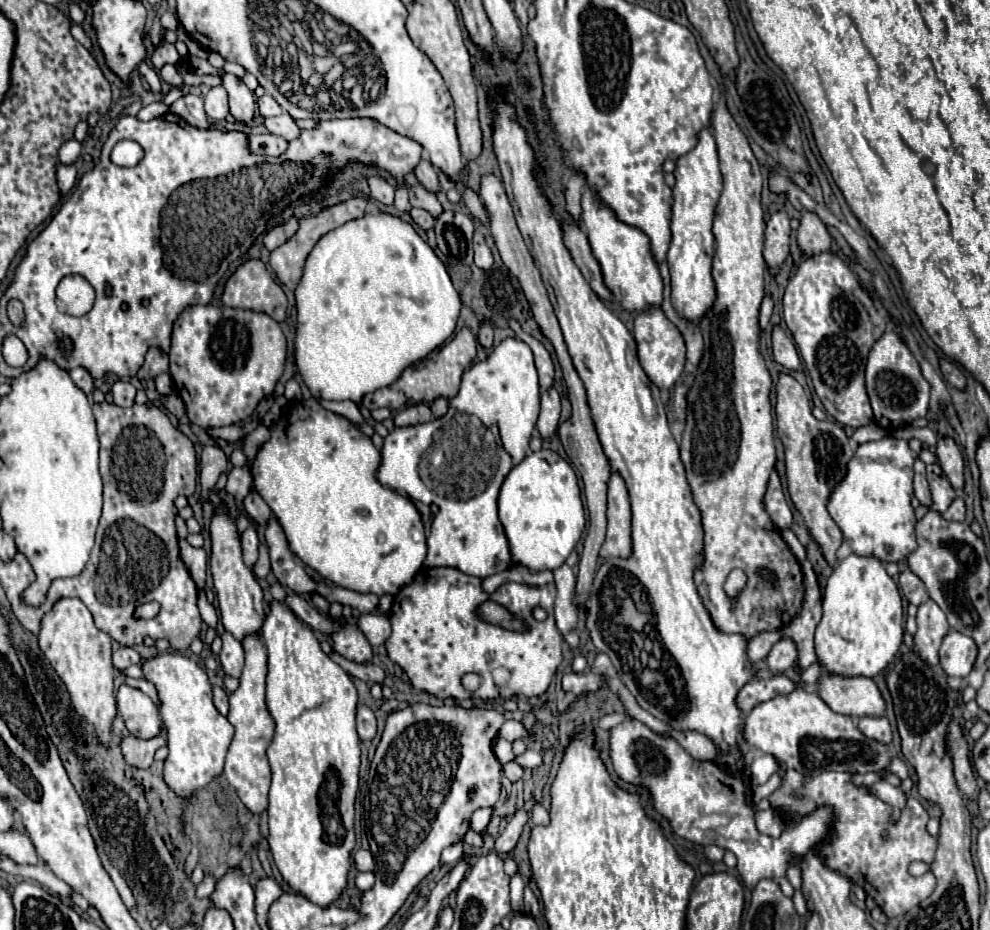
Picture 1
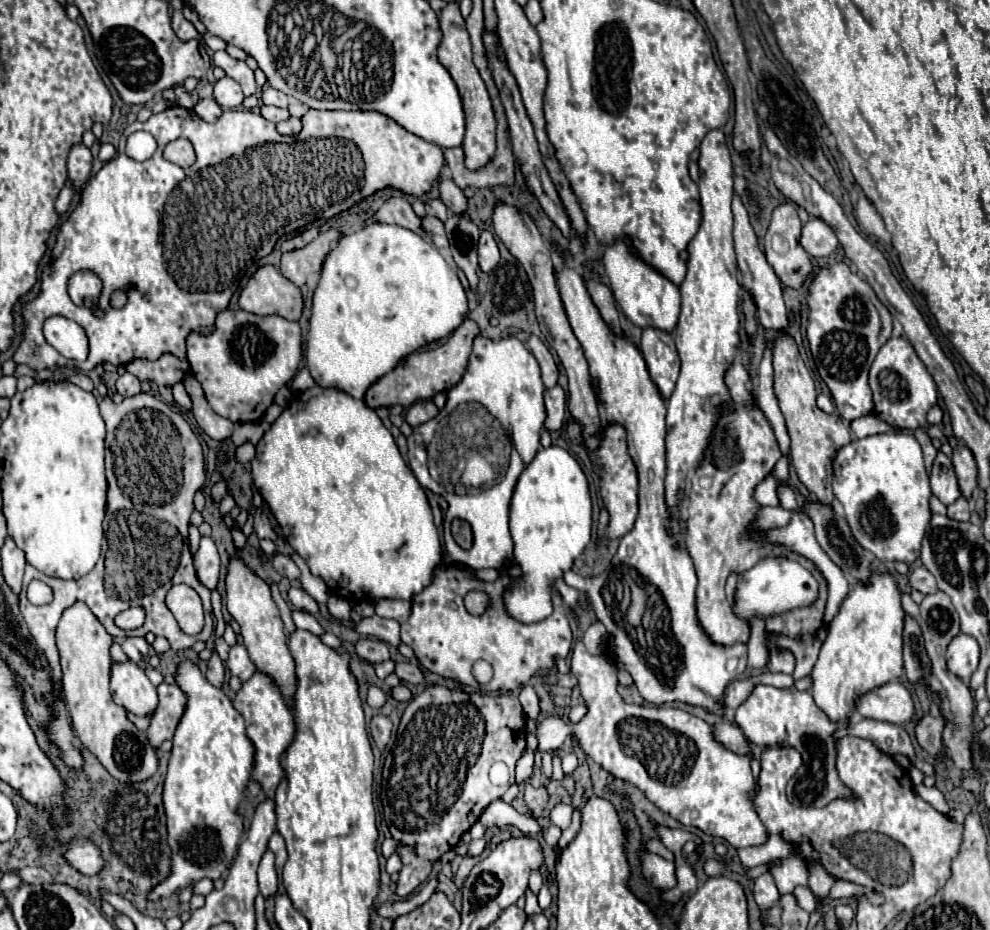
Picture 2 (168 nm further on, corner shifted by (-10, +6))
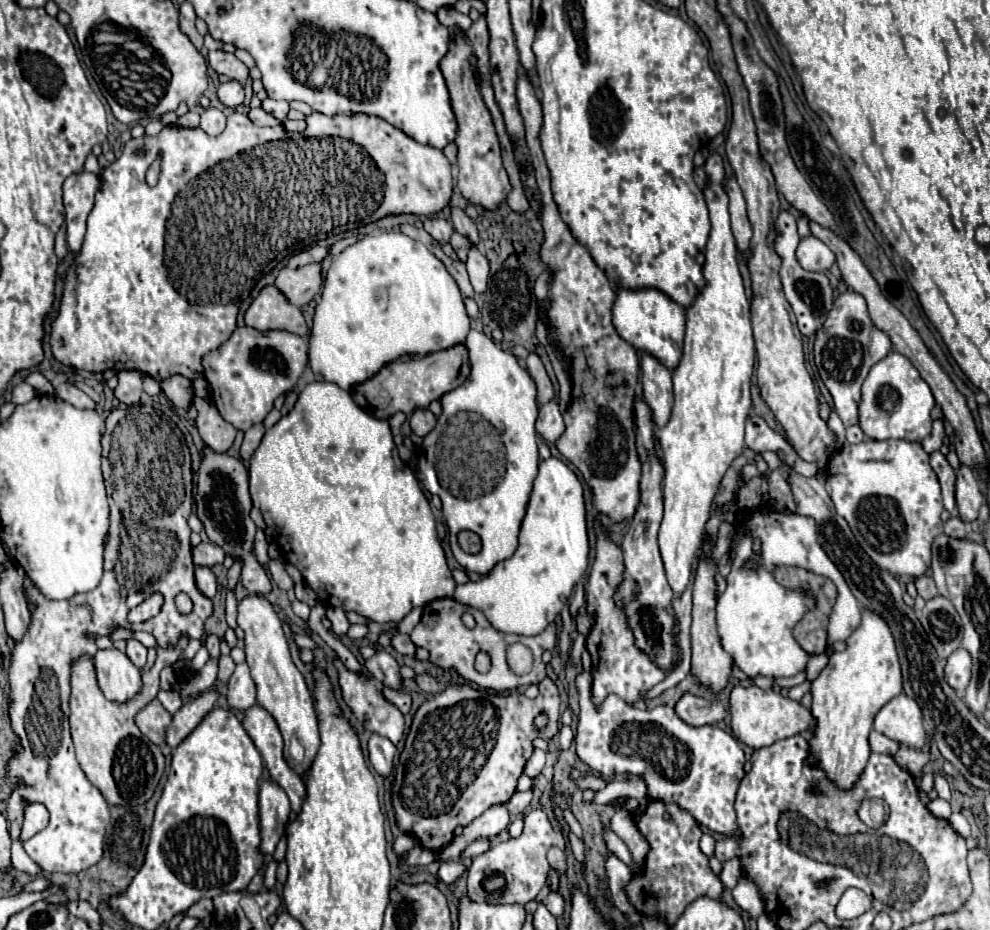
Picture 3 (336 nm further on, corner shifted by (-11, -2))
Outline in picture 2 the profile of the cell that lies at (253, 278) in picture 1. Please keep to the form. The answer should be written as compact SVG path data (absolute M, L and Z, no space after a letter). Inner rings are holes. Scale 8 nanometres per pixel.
M267 264L249 280L239 296L239 306L257 316L277 314L287 320L299 320L303 298L295 284L291 284L277 268Z

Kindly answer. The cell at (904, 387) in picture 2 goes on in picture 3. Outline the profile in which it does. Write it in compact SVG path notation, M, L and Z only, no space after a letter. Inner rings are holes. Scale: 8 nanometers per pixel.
M892 350L886 358L872 366L868 378L864 380L860 402L860 426L864 434L874 440L902 438L910 442L920 442L924 436L928 436L932 428L932 408L934 396L930 392L930 386L922 380L918 370L906 356Z

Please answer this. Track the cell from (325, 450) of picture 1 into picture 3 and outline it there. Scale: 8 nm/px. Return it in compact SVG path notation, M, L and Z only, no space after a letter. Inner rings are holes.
M330 382L308 384L300 392L298 402L292 408L292 412L282 416L280 422L276 422L270 430L266 430L262 444L252 454L252 460L250 460L250 496L252 496L254 506L256 506L256 496L258 496L258 508L264 516L264 522L268 526L276 528L278 546L280 546L282 556L286 554L286 560L300 570L306 584L318 594L318 600L326 606L340 606L344 610L354 610L354 612L358 612L374 622L380 622L380 624L388 624L388 622L398 624L412 608L424 606L440 596L454 596L456 582L448 570L446 556L444 556L444 550L442 550L438 534L436 534L436 522L434 522L434 514L430 510L428 498L424 496L414 472L398 458L398 450L394 446L388 422L378 420L374 416L368 416L352 400L352 396L336 384L330 384Z

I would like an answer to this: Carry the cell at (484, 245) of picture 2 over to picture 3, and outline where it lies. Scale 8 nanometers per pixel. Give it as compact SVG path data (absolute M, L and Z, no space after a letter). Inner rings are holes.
M472 246L468 252L468 262L466 262L470 282L474 286L474 292L484 292L488 286L488 274L490 274L490 262L488 258L480 252L478 246Z

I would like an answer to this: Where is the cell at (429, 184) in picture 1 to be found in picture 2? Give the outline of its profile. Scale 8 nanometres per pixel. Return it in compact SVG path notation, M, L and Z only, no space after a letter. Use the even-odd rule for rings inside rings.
M441 178L439 180L439 192L441 192L441 200L445 202L445 206L459 216L467 214L467 198L463 196L463 190L459 186L455 186L453 180Z

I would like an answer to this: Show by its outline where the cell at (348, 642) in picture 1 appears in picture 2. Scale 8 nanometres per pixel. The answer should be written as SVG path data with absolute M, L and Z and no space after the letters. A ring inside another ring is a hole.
M363 638L355 644L355 652L371 662L371 664L381 664L385 660L389 660L389 650L387 650L387 644L381 642L381 640L373 640L373 638Z

